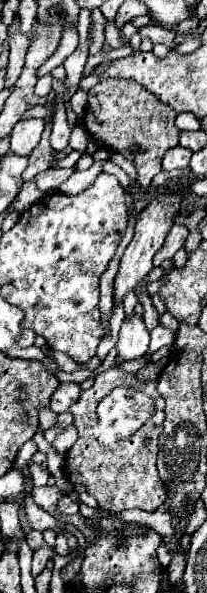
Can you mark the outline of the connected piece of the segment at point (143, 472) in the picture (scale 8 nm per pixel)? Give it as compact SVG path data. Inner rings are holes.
M108 369L104 373L96 375L96 383L92 389L84 391L80 401L76 401L70 407L70 413L74 415L74 427L78 429L78 441L70 447L64 461L64 473L70 483L82 483L86 491L98 501L102 509L108 509L112 513L122 513L124 509L144 509L144 511L156 511L166 501L166 487L164 481L158 477L156 469L156 455L160 451L160 435L162 435L162 423L164 423L164 401L156 391L156 381L142 381L134 373L126 373L122 369ZM128 385L136 391L144 391L154 397L156 403L156 415L132 437L120 439L114 445L100 445L96 439L96 407L102 397L106 397L112 389Z

